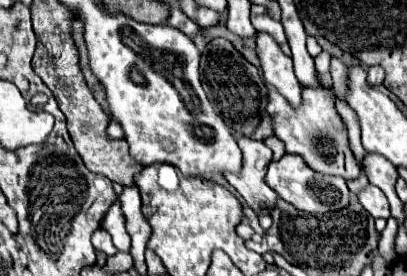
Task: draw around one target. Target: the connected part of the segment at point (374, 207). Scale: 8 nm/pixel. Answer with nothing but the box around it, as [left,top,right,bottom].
[358,184,390,218]

